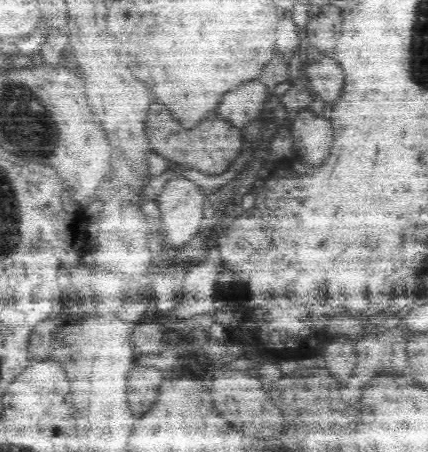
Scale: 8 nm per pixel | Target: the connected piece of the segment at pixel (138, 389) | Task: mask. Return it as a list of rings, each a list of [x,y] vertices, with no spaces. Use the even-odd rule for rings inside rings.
[[[138,367],[130,373],[130,401],[134,413],[150,411],[161,395],[160,385],[167,383],[166,371],[158,367]]]

